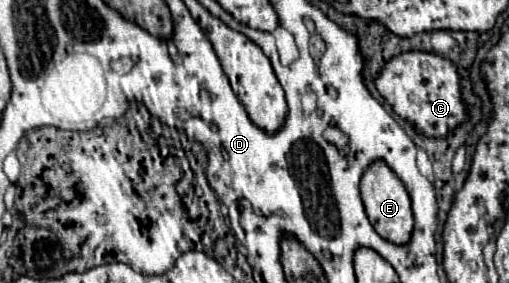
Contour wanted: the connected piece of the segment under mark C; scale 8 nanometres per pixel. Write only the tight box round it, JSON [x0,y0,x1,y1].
[374,51,470,137]

